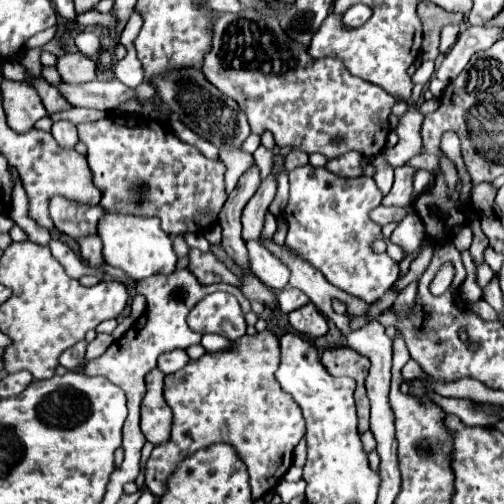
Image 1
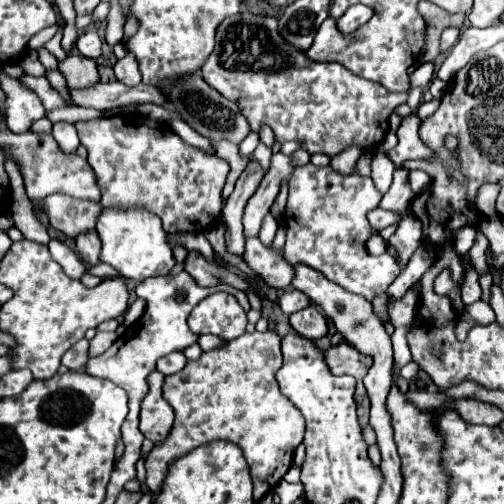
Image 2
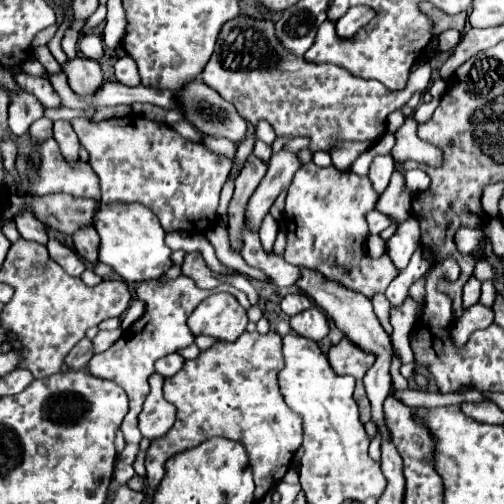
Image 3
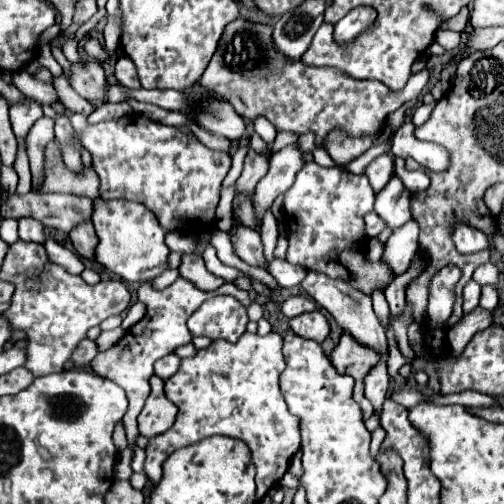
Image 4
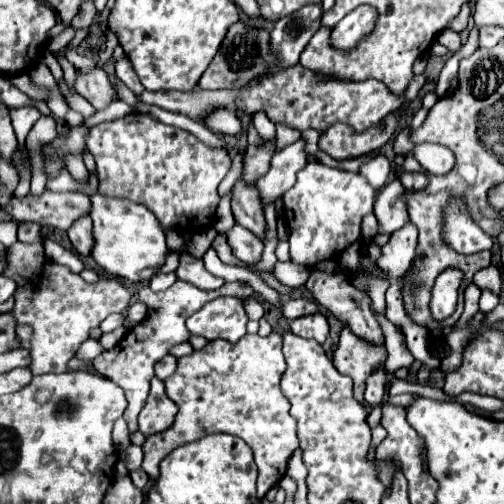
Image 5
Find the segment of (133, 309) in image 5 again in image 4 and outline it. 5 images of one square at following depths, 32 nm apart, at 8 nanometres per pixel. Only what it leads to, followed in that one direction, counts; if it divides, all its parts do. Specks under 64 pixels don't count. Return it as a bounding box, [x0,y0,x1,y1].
[122,302,146,330]

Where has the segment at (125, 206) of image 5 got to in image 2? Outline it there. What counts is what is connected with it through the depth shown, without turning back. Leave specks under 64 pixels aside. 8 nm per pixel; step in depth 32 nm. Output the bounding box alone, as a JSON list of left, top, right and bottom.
[96,208,176,282]

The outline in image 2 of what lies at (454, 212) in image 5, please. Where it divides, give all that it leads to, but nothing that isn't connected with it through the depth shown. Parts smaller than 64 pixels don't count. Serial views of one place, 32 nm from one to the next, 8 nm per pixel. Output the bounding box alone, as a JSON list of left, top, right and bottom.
[454,226,476,254]

